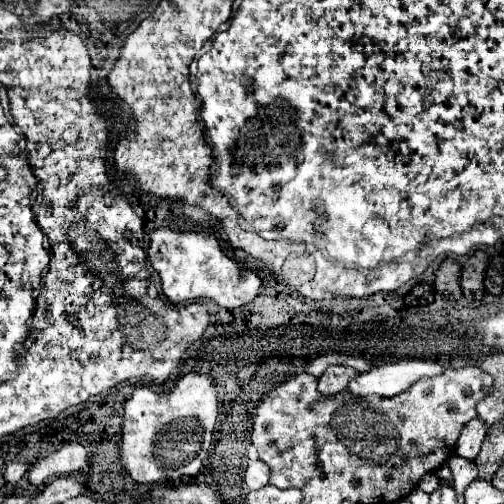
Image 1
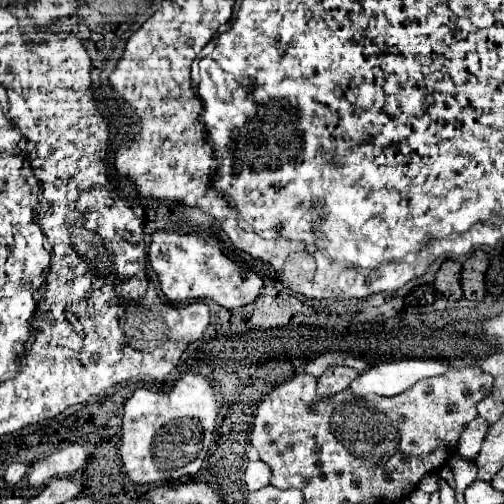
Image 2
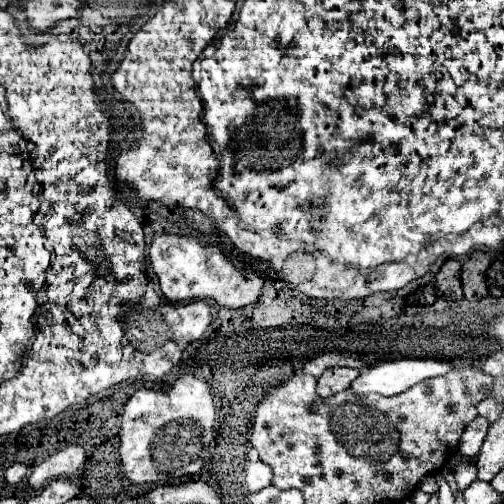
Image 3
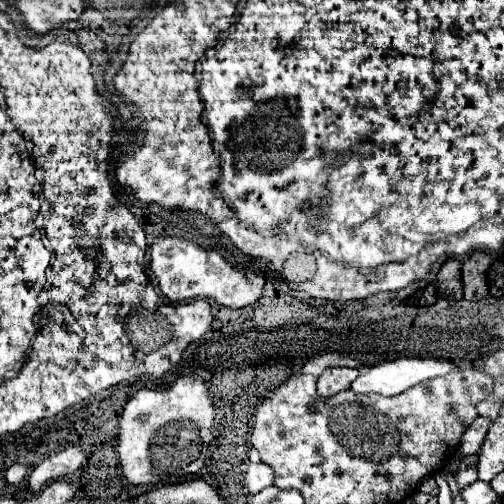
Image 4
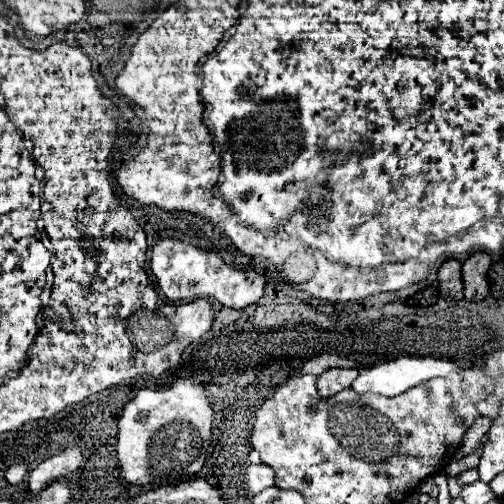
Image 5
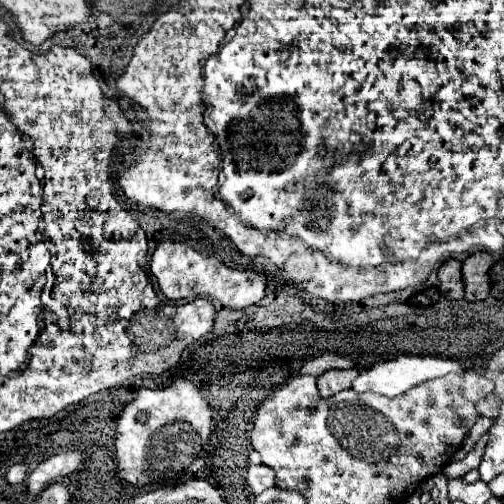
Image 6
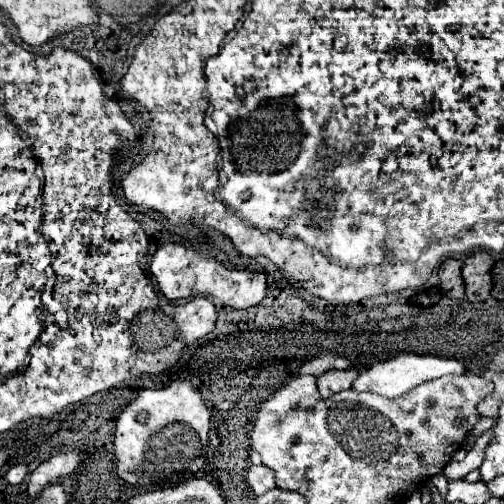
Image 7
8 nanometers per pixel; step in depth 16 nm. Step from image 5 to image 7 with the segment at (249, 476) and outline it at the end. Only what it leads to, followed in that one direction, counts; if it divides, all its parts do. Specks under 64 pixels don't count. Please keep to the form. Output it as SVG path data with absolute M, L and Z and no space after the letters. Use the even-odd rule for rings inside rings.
M252 464L252 466L248 468L246 482L248 482L248 486L252 488L252 492L254 492L256 496L260 496L260 494L264 494L264 492L276 488L274 472L272 472L270 468L262 466L262 464L260 464L260 466L254 466L254 464Z

